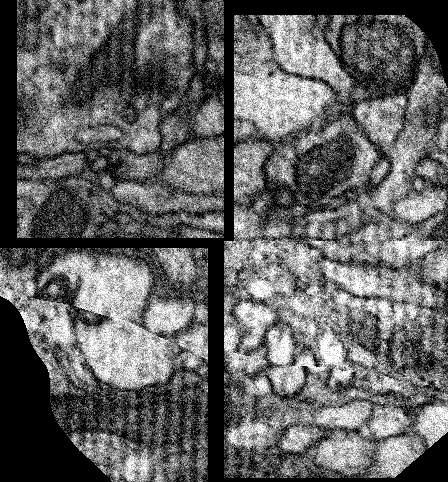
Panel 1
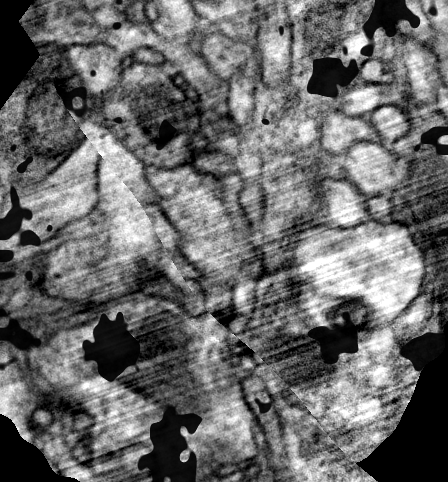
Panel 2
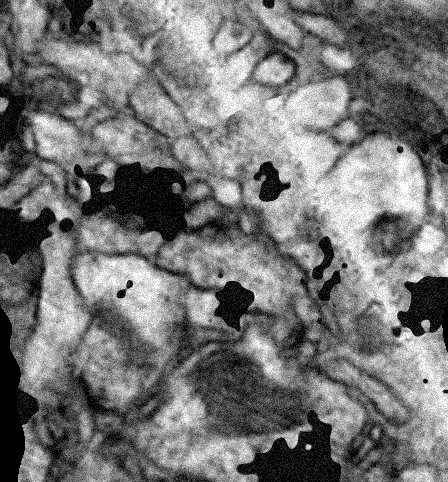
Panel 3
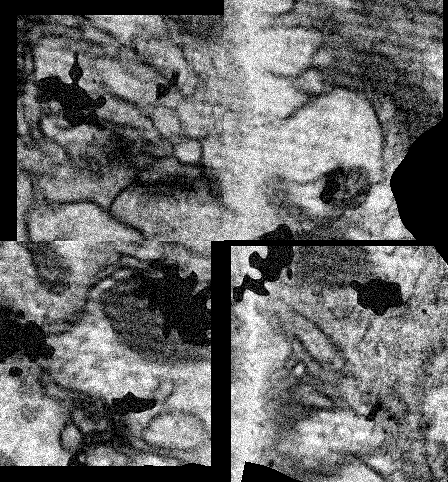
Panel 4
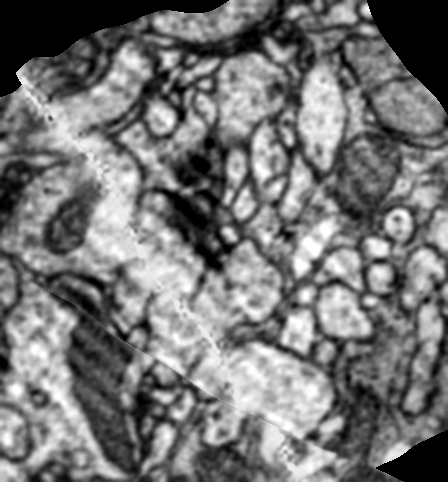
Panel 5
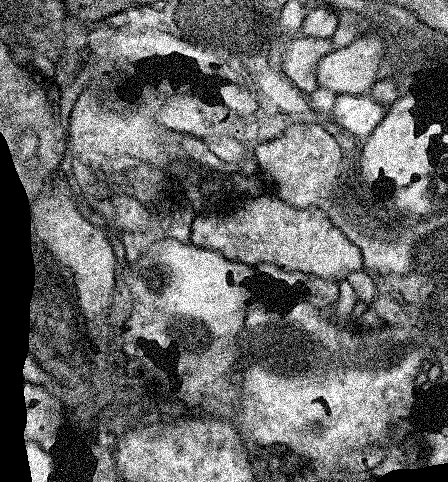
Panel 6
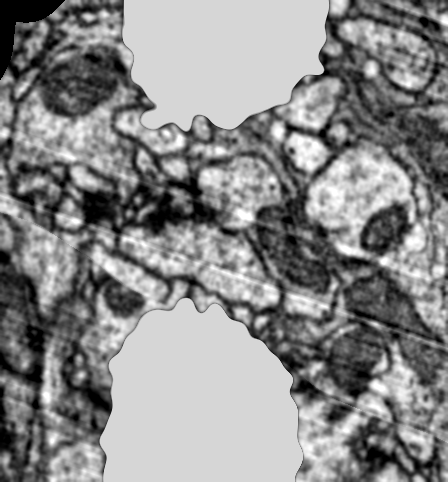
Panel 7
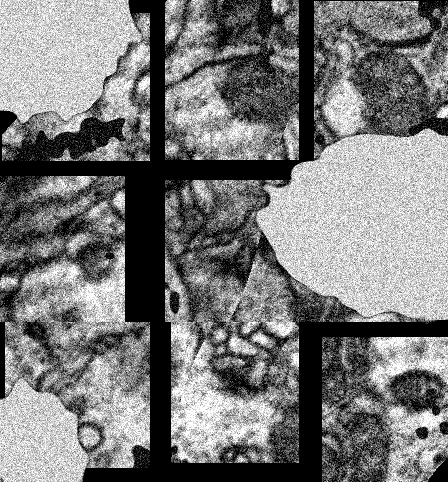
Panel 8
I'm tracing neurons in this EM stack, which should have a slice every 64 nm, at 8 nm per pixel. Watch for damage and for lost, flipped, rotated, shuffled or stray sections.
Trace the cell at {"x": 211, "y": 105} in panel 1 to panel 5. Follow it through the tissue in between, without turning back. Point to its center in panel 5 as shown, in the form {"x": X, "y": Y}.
{"x": 133, "y": 290}

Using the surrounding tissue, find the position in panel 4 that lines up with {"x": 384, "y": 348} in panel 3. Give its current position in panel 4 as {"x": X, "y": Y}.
{"x": 315, "y": 288}

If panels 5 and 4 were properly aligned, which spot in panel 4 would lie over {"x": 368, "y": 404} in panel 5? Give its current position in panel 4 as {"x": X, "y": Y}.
{"x": 384, "y": 68}

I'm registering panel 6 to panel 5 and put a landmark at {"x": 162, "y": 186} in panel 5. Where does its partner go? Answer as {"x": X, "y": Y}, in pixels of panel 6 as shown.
{"x": 187, "y": 222}

